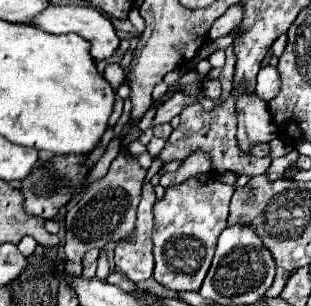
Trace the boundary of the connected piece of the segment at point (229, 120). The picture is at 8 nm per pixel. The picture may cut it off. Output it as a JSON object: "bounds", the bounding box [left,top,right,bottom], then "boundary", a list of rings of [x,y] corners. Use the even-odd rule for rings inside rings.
{"bounds":[159,98,271,176],"boundary":[[[233,98],[219,102],[219,106],[215,106],[215,110],[211,111],[203,110],[199,103],[191,104],[181,112],[181,126],[171,132],[167,146],[161,150],[159,158],[163,162],[183,160],[193,150],[205,150],[211,157],[213,170],[217,172],[231,170],[235,174],[247,174],[247,176],[265,174],[271,164],[271,158],[255,158],[255,156],[243,154],[237,146],[237,140],[235,140],[235,128],[237,128],[237,116],[235,116]]]}

